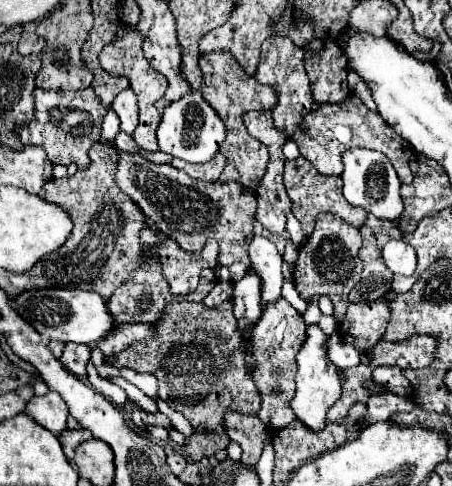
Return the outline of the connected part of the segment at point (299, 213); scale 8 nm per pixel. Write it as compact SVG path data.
M302 155L298 159L286 161L284 185L286 185L286 191L288 191L290 199L292 199L292 213L302 223L302 229L304 229L306 235L310 235L314 231L314 217L318 213L322 213L322 211L332 213L332 215L338 215L346 223L350 223L354 227L362 227L364 221L366 221L366 211L364 209L358 209L358 207L354 207L354 205L350 205L346 201L344 193L342 193L342 179L340 177L320 175L316 171L316 167L310 165L310 161L306 161Z

